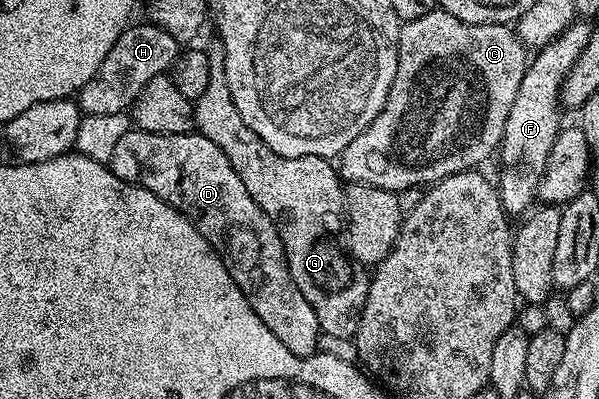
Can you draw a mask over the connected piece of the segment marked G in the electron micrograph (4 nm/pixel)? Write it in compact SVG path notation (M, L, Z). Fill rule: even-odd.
M217 52L210 57L211 77L207 79L207 89L203 96L193 102L193 125L196 133L207 136L211 144L216 144L219 152L231 160L231 168L243 180L247 192L251 192L251 200L263 208L263 212L273 215L273 223L283 240L283 248L287 256L287 264L291 272L291 280L303 292L307 304L315 308L315 316L321 325L322 335L330 334L333 338L352 339L357 332L357 325L363 312L363 304L369 291L370 271L365 268L355 268L354 263L347 257L343 245L343 231L346 229L345 192L343 179L338 167L328 158L320 158L312 153L307 156L292 158L279 156L279 152L271 152L247 124L243 124L243 116L239 116L239 108L235 108L235 100L231 100L231 88L227 88L225 75L225 55Z

